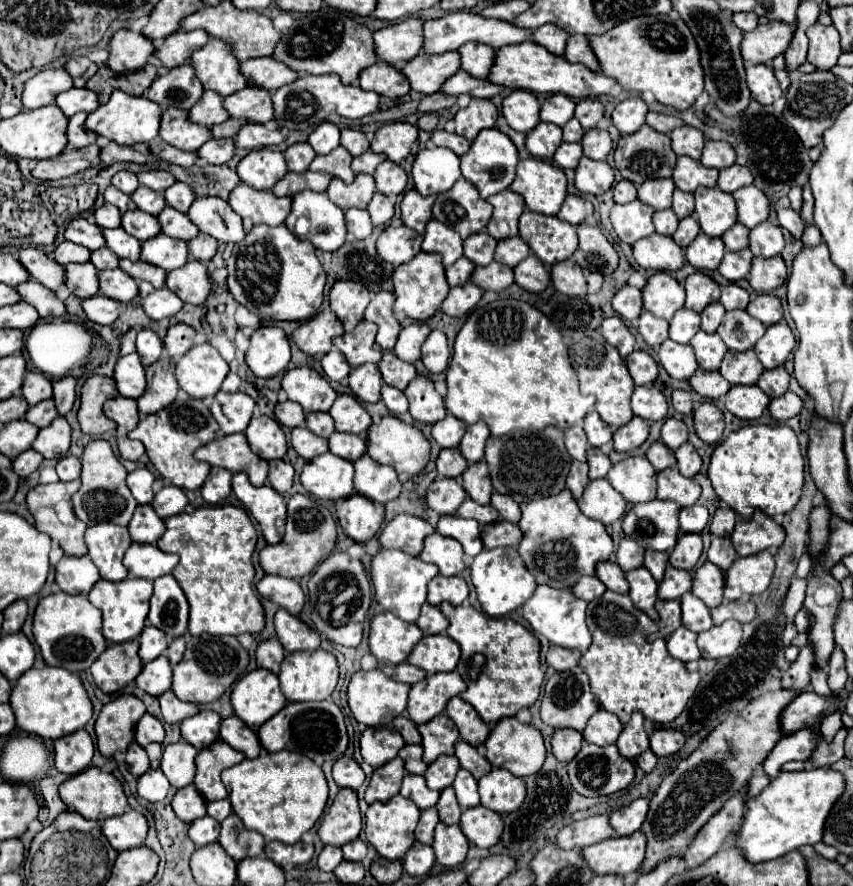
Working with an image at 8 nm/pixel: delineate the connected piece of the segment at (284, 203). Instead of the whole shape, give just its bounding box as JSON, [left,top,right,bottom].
[229,184,291,226]

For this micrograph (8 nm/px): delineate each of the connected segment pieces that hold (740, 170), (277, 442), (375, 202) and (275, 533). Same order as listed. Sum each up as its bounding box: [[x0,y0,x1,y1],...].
[[717,164,751,192],[245,416,287,460],[367,194,393,226],[233,472,287,544]]

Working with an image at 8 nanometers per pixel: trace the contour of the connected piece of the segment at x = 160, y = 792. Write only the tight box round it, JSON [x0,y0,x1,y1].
[139,770,169,802]

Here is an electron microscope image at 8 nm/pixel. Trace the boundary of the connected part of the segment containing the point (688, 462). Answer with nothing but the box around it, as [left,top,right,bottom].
[675,442,701,478]

